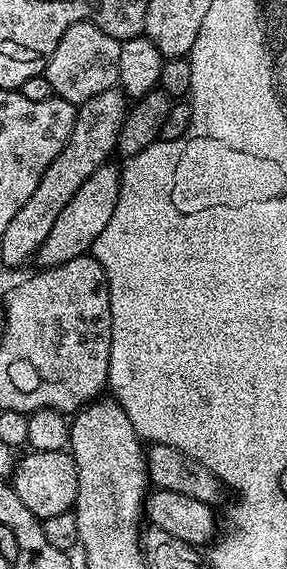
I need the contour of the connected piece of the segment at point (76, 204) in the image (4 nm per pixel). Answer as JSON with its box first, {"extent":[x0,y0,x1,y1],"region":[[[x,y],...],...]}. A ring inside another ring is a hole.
{"extent":[35,165,121,269],"region":[[[106,165],[95,169],[87,181],[71,197],[71,201],[55,217],[55,225],[51,225],[51,233],[47,233],[47,241],[39,245],[35,256],[38,268],[44,269],[63,265],[63,261],[71,261],[75,257],[86,254],[92,248],[93,243],[107,229],[107,221],[111,221],[111,213],[115,213],[115,205],[119,201],[119,185],[121,184],[121,172],[115,166]]]}

